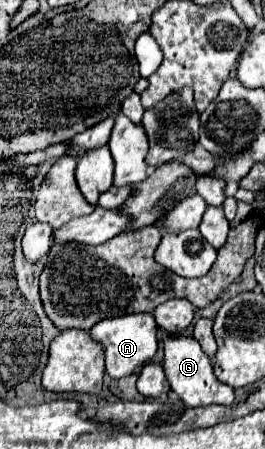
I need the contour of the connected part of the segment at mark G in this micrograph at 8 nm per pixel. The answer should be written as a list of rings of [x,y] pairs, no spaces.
[[[165,336],[165,360],[163,360],[163,370],[167,376],[167,382],[171,390],[183,400],[187,408],[197,408],[197,406],[211,406],[211,404],[223,404],[231,406],[235,400],[235,390],[223,382],[219,382],[213,374],[213,366],[209,356],[201,350],[199,342],[189,336]]]

